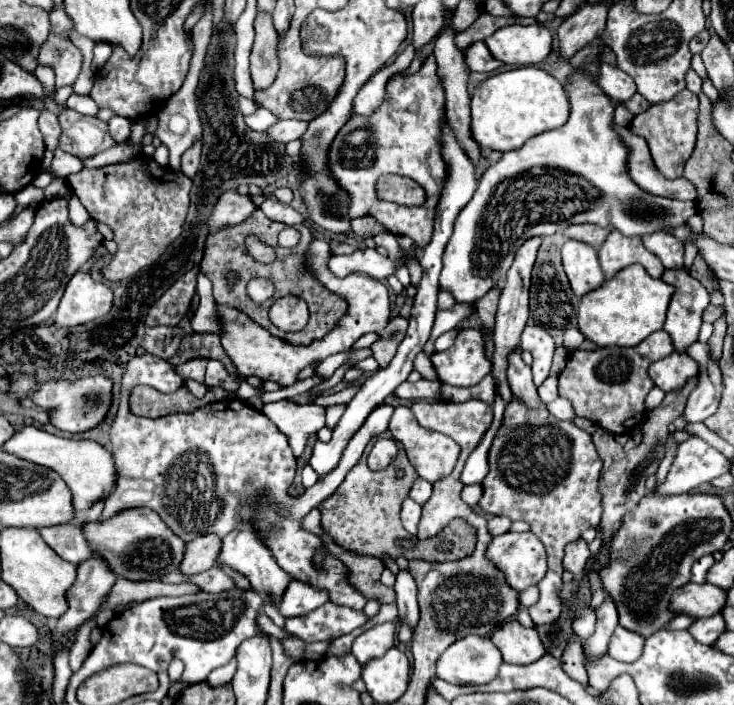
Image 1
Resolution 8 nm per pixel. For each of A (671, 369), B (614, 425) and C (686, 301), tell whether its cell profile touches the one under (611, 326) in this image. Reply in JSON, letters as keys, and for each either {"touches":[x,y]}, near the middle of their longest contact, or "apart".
{"A":"apart","B":{"touches":[633,345]},"C":{"touches":[670,299]}}

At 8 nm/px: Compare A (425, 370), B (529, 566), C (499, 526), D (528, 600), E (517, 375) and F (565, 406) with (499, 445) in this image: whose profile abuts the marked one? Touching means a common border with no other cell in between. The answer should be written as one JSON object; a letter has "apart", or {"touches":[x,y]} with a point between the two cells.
{"A":"apart","B":{"touches":[545,554]},"C":{"touches":[499,516]},"D":{"touches":[538,597]},"E":{"touches":[526,402]},"F":{"touches":[556,416]}}

